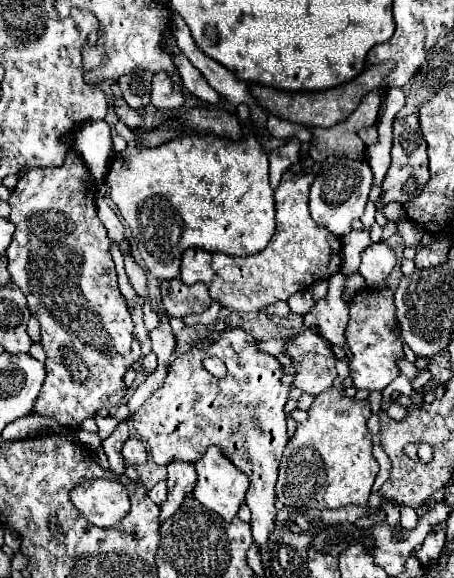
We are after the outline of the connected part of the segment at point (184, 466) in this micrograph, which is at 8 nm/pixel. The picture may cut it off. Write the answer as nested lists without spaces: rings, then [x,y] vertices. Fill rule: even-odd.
[[[169,462],[169,466],[167,466],[169,496],[161,504],[159,522],[165,522],[169,516],[173,516],[173,512],[181,506],[183,498],[193,492],[195,482],[197,482],[195,464],[191,464],[191,462]]]

